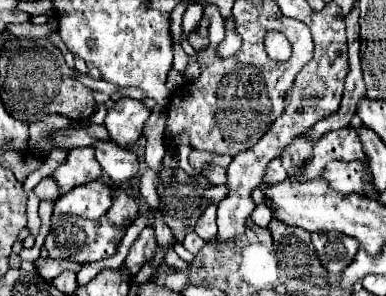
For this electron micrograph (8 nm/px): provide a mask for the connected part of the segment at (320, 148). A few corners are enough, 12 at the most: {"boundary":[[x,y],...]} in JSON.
{"boundary":[[348,126],[314,144],[300,180],[320,178],[328,160],[366,160]]}

